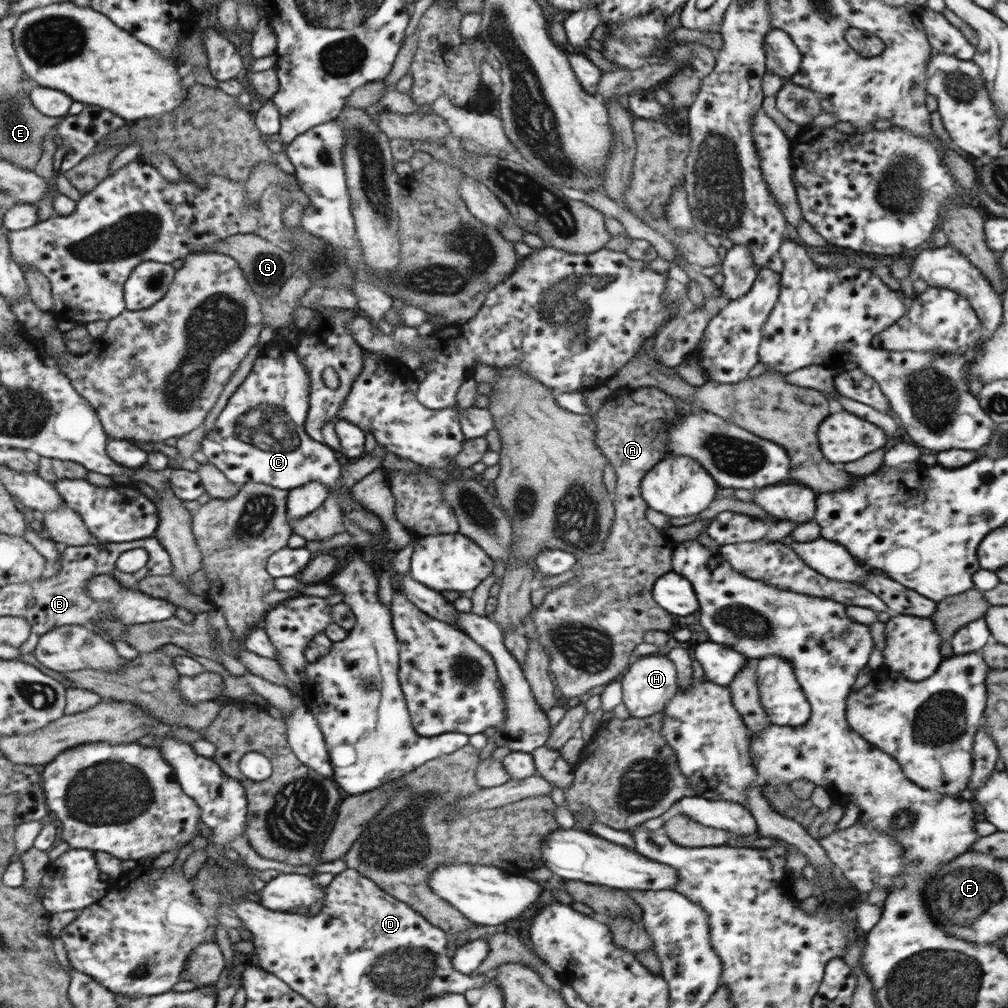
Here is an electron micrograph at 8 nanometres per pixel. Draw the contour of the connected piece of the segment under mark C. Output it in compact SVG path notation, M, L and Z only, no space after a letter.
M272 340L261 350L250 374L218 414L214 428L203 438L201 451L236 484L256 482L277 489L295 489L318 480L328 487L328 495L332 495L342 489L343 460L335 450L306 434L309 408L308 370L291 342Z

